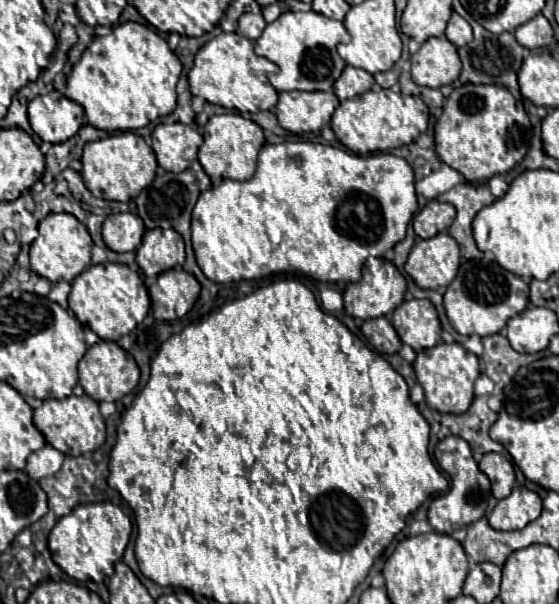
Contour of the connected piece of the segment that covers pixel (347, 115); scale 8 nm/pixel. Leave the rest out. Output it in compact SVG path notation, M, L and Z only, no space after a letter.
M375 83L373 88L357 98L345 100L331 116L331 128L337 140L355 154L387 152L403 144L411 144L427 130L429 110L425 102L416 96L406 96Z

